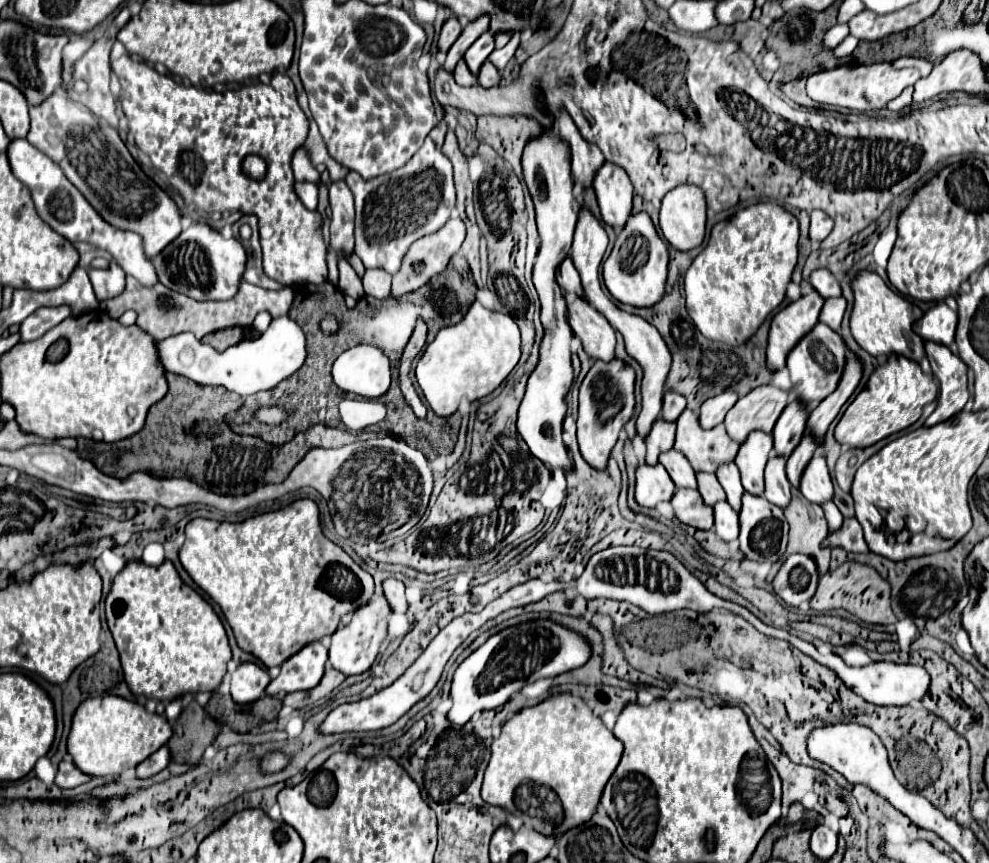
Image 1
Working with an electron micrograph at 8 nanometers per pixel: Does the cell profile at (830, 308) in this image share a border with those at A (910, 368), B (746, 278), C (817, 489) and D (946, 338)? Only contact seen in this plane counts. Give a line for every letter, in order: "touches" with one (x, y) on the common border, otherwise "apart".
A: apart
B: apart
C: apart
D: apart

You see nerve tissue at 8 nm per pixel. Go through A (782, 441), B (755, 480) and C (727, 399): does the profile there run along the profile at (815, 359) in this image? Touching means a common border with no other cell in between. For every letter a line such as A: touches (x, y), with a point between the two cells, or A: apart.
A: touches (802, 405)
B: apart
C: apart

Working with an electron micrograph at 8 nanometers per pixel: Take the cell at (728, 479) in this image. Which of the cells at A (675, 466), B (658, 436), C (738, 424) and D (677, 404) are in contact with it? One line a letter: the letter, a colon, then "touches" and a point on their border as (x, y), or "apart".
A: apart
B: apart
C: apart
D: apart

